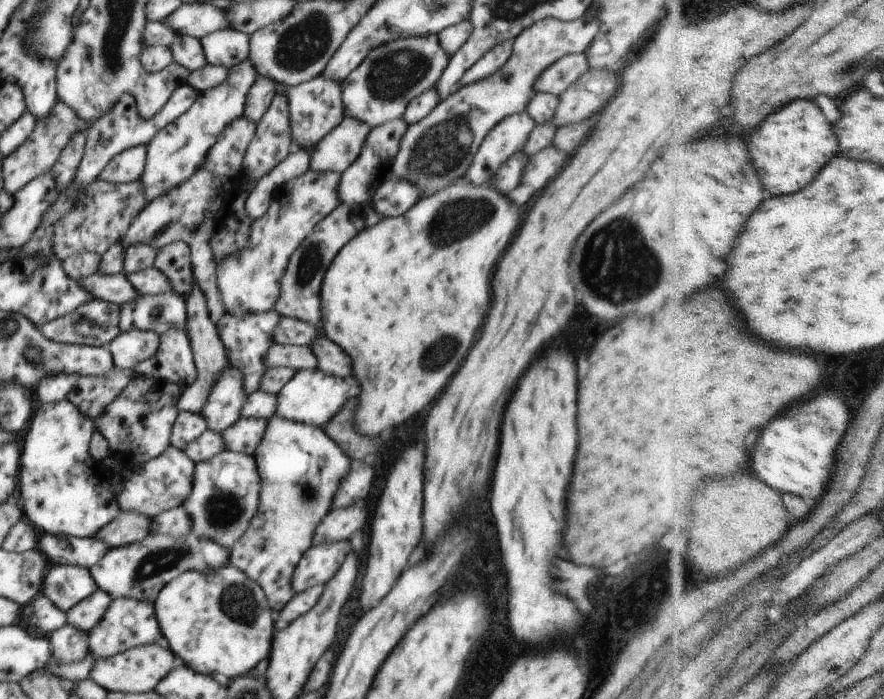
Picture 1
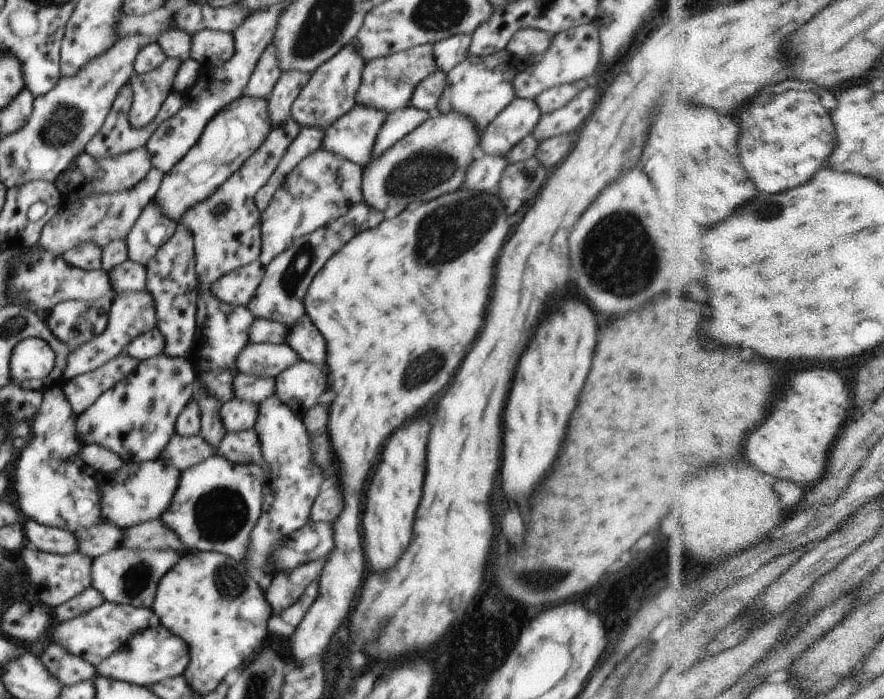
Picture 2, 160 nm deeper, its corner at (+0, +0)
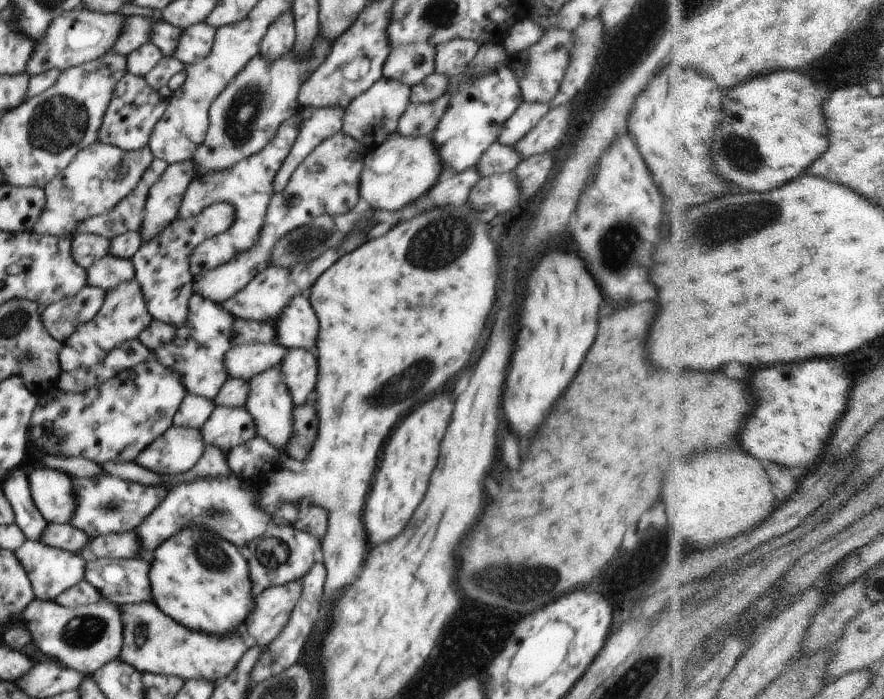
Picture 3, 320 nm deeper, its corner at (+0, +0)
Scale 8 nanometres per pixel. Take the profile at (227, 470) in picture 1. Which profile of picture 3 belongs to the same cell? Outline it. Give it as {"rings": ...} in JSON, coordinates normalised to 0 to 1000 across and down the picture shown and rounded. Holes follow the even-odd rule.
{"rings":[[[261,675],[256,684],[224,685],[218,691],[208,691],[192,700],[187,714],[152,758],[160,777],[154,798],[171,805],[179,781],[189,770],[200,765],[204,757],[215,751],[243,758],[270,785],[286,770],[298,767],[307,741],[287,721],[283,694],[281,682]]]}

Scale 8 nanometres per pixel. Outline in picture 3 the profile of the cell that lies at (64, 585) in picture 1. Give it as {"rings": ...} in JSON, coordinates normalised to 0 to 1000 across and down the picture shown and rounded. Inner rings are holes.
{"rings":[[[29,771],[16,791],[34,828],[41,857],[61,860],[67,850],[80,843],[96,827],[96,815],[100,805],[86,791],[80,791],[45,774],[35,774],[34,771]]]}

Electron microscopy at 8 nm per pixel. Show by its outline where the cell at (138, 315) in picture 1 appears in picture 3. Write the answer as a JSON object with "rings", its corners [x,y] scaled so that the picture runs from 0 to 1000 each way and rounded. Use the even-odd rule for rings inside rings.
{"rings":[[[154,399],[131,405],[119,418],[119,425],[109,448],[100,461],[90,464],[86,472],[70,491],[67,504],[67,519],[70,531],[80,531],[93,525],[103,525],[115,518],[117,512],[132,495],[147,485],[156,484],[157,478],[172,461],[167,446],[160,409]]]}

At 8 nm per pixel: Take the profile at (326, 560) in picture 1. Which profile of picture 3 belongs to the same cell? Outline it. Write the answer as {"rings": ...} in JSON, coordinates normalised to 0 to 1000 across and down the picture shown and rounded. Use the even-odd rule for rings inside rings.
{"rings":[[[337,828],[288,850],[286,871],[277,887],[278,901],[287,913],[287,921],[305,921],[321,901],[339,847],[342,833]]]}

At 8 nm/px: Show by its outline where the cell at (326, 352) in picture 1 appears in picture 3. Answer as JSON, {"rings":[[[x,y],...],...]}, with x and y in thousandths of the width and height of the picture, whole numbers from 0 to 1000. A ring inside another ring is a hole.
{"rings":[[[331,423],[312,458],[312,489],[324,499],[345,498],[357,504],[360,454],[348,425]]]}

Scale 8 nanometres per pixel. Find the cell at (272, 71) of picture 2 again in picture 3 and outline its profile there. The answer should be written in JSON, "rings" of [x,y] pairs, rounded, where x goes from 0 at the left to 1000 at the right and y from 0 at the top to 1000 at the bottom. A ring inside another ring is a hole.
{"rings":[[[330,13],[322,14],[305,33],[299,54],[294,59],[293,74],[307,87],[328,74],[334,62],[334,23]]]}

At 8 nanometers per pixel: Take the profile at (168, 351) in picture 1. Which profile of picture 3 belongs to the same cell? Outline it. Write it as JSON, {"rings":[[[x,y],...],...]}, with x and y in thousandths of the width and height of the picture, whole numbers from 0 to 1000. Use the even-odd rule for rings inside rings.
{"rings":[[[242,289],[223,310],[199,310],[187,320],[174,340],[161,348],[148,369],[153,399],[157,403],[167,446],[173,456],[205,468],[213,452],[214,426],[219,421],[221,396],[217,392],[214,366],[221,352],[245,333],[255,330],[266,313],[266,298],[258,289]]]}

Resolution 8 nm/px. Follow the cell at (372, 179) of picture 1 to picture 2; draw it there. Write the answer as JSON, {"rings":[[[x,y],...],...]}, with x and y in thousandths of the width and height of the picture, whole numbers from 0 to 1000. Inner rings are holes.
{"rings":[[[464,150],[439,163],[437,172],[432,175],[432,183],[430,183],[428,195],[425,195],[419,230],[428,226],[432,217],[437,217],[441,209],[446,209],[450,200],[464,192],[468,183],[473,183],[486,166],[488,163],[484,163],[484,160],[473,157],[473,155]]]}

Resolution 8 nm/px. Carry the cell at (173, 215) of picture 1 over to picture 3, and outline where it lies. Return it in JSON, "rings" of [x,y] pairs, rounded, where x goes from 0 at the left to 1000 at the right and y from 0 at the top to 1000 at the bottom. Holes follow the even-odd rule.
{"rings":[[[357,50],[354,67],[347,79],[338,79],[335,73],[320,77],[316,84],[307,87],[294,74],[284,83],[275,99],[265,110],[259,122],[240,144],[236,155],[236,179],[233,197],[226,206],[217,229],[223,237],[223,252],[234,247],[236,243],[251,243],[259,240],[274,227],[294,217],[310,197],[314,182],[338,157],[337,136],[340,123],[345,120],[351,107],[372,80],[377,60],[364,50]]]}

